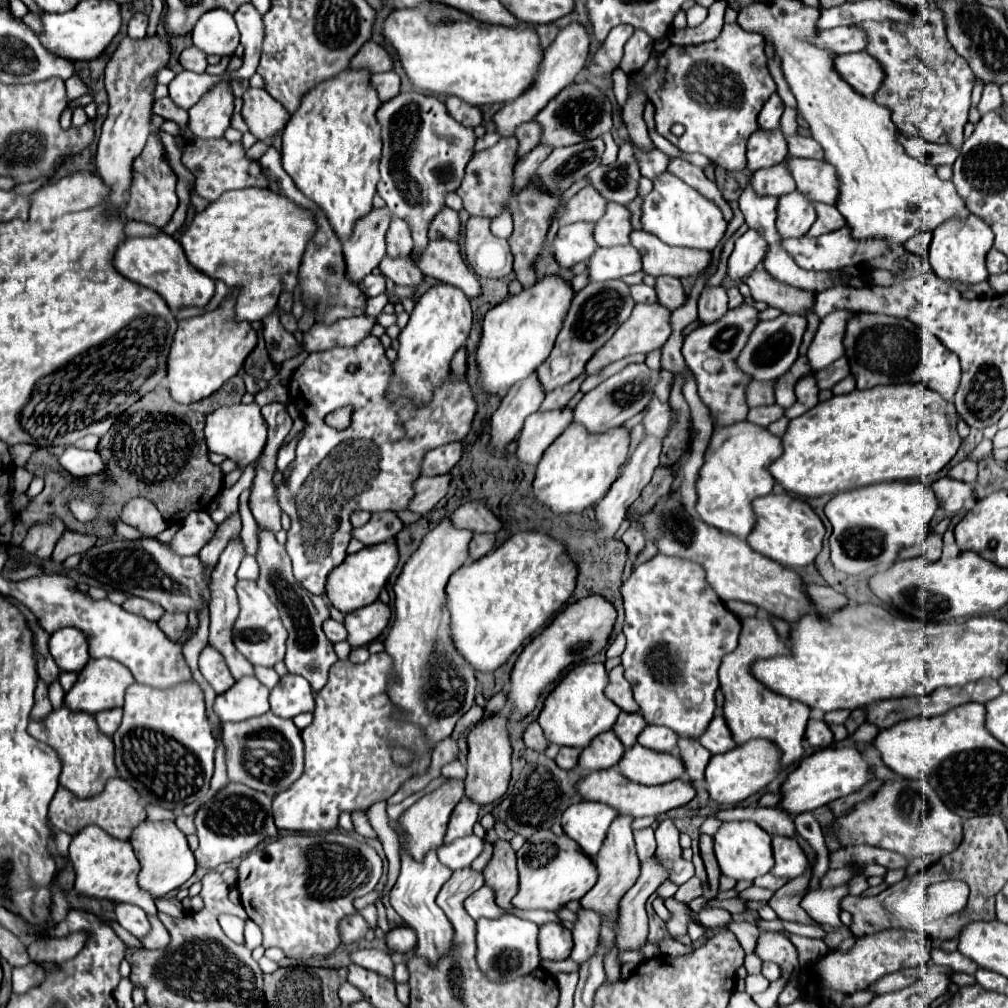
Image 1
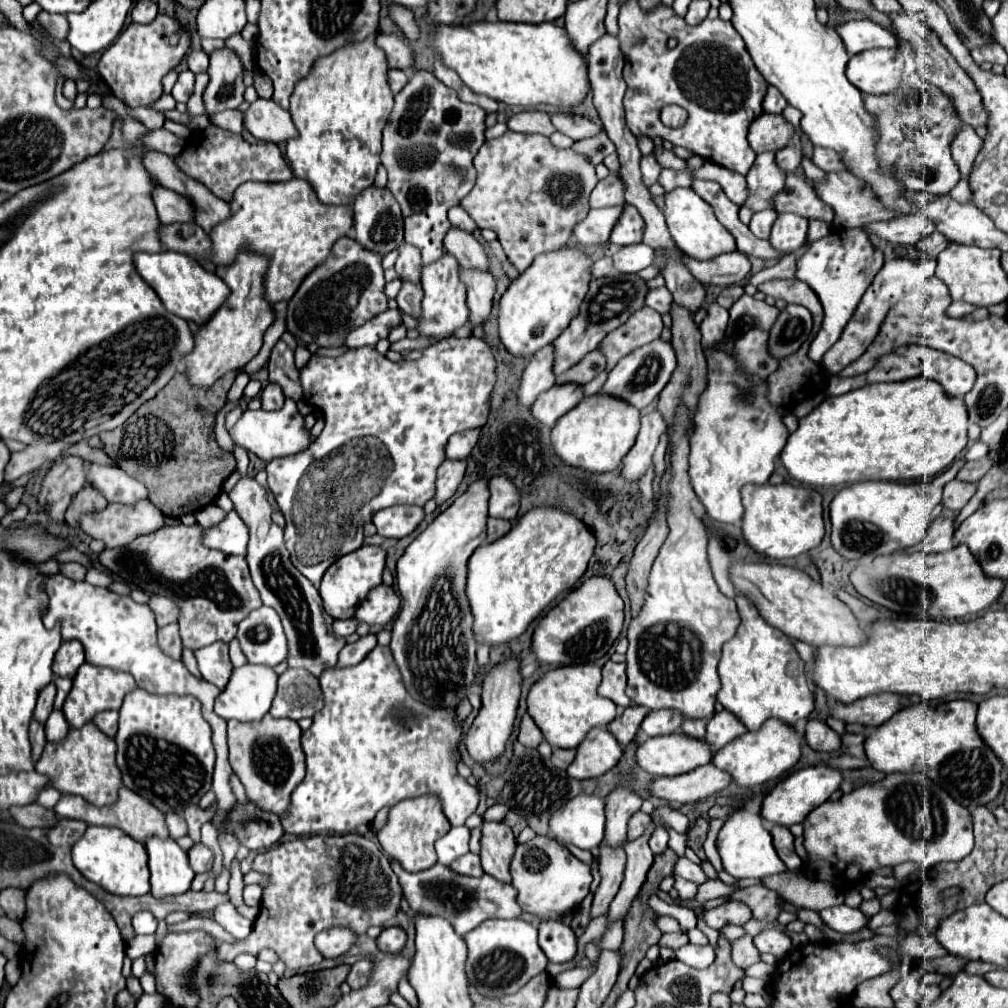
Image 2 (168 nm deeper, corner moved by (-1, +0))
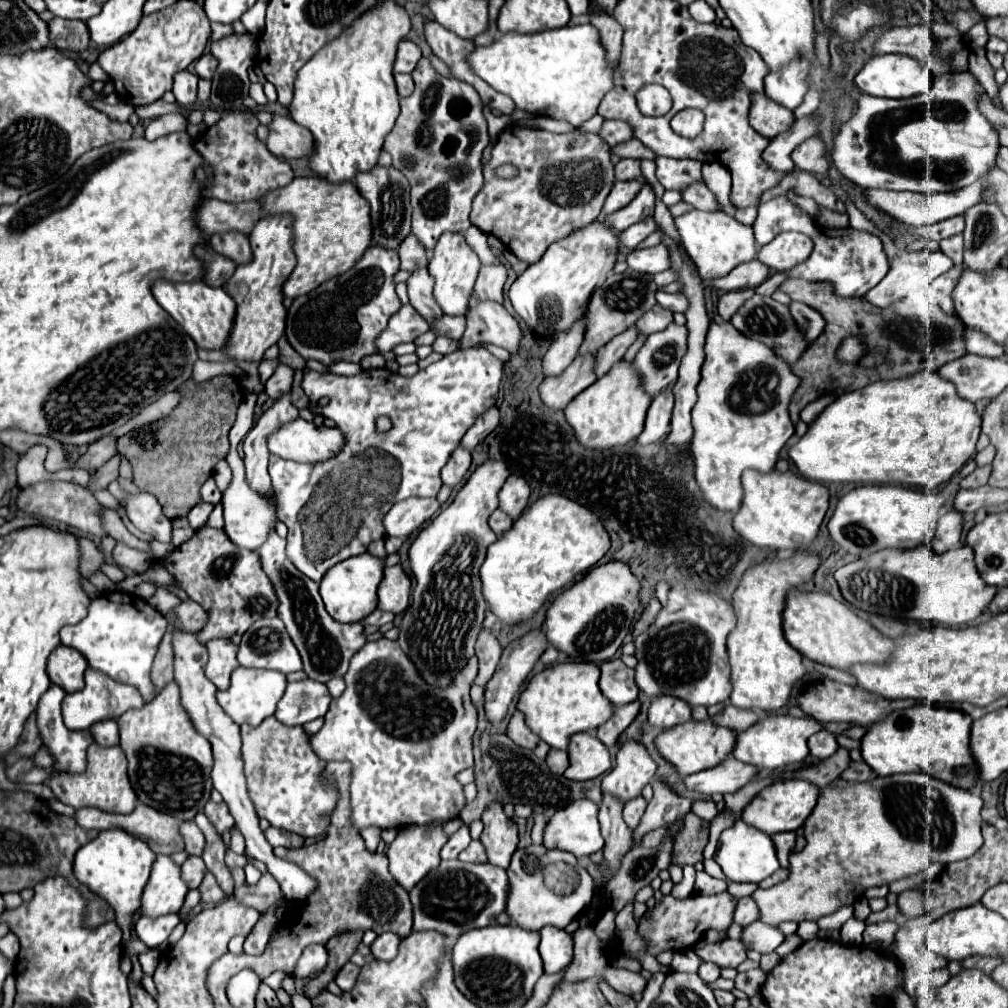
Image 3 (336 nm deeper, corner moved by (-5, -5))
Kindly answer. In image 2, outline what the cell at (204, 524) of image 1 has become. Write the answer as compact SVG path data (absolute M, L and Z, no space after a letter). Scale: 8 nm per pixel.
M230 511L222 523L204 529L202 543L210 549L218 549L228 555L246 555L248 529L238 517L238 513Z

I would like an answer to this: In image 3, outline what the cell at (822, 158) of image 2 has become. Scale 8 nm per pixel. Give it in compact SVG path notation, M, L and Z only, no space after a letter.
M970 70L942 74L934 80L930 92L904 100L862 94L858 100L856 114L850 118L850 122L846 122L846 126L842 126L840 134L836 136L832 162L842 176L862 188L882 186L888 190L912 190L934 194L968 186L970 182L976 182L996 166L996 156L1000 150L998 132L994 130L994 126L990 126L990 122L986 122L986 116L978 110L978 98L982 94L984 88Z

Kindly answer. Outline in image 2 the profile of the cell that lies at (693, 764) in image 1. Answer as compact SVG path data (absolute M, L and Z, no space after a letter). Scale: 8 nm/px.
M684 719L682 721L682 733L692 739L704 739L708 719Z

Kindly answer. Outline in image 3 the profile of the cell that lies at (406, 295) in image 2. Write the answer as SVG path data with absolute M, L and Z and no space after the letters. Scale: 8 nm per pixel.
M442 316L434 326L436 334L442 334L454 340L460 340L464 330L466 330L466 316Z

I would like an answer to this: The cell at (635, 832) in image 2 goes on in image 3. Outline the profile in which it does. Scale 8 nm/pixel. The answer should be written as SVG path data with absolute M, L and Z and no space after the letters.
M642 796L626 802L626 804L624 804L624 822L626 822L630 828L638 826L644 810L646 810L646 800L644 800Z

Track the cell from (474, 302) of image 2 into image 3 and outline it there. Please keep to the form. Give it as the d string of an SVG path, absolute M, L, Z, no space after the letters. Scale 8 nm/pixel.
M480 302L474 310L466 314L468 326L464 332L464 338L460 340L460 348L470 348L478 342L496 344L506 348L510 354L520 352L520 340L522 330L518 320L504 310L502 304L496 302Z

